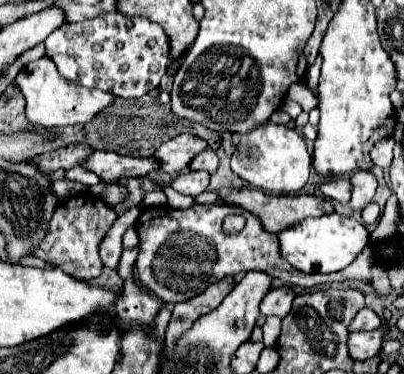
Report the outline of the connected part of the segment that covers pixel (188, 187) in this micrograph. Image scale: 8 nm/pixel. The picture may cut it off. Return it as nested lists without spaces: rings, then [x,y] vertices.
[[[187,171],[187,173],[179,173],[173,181],[171,187],[183,195],[191,195],[197,197],[201,195],[209,185],[209,173],[207,171]]]

